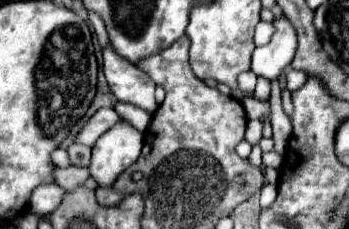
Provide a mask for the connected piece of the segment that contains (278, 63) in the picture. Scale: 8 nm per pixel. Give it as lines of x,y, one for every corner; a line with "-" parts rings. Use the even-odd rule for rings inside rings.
287,18
275,20
275,34
269,44
257,46
251,58
251,72
255,76
277,80
285,66
291,64
297,50
297,34

